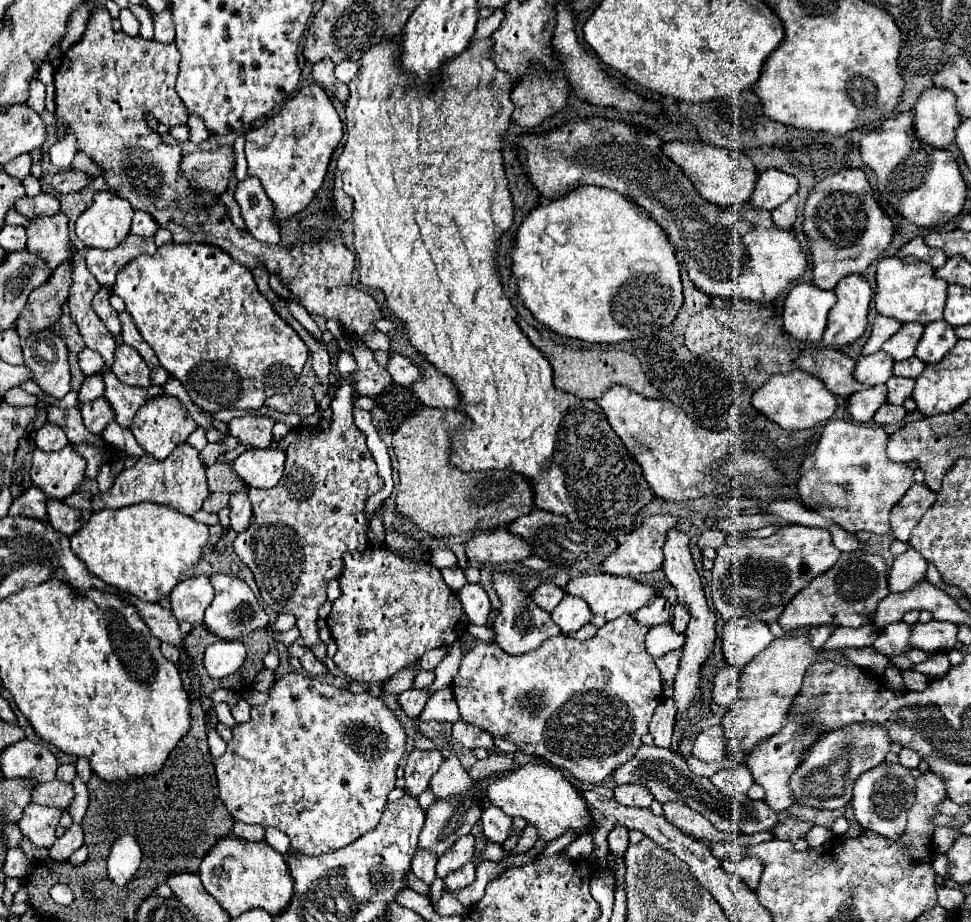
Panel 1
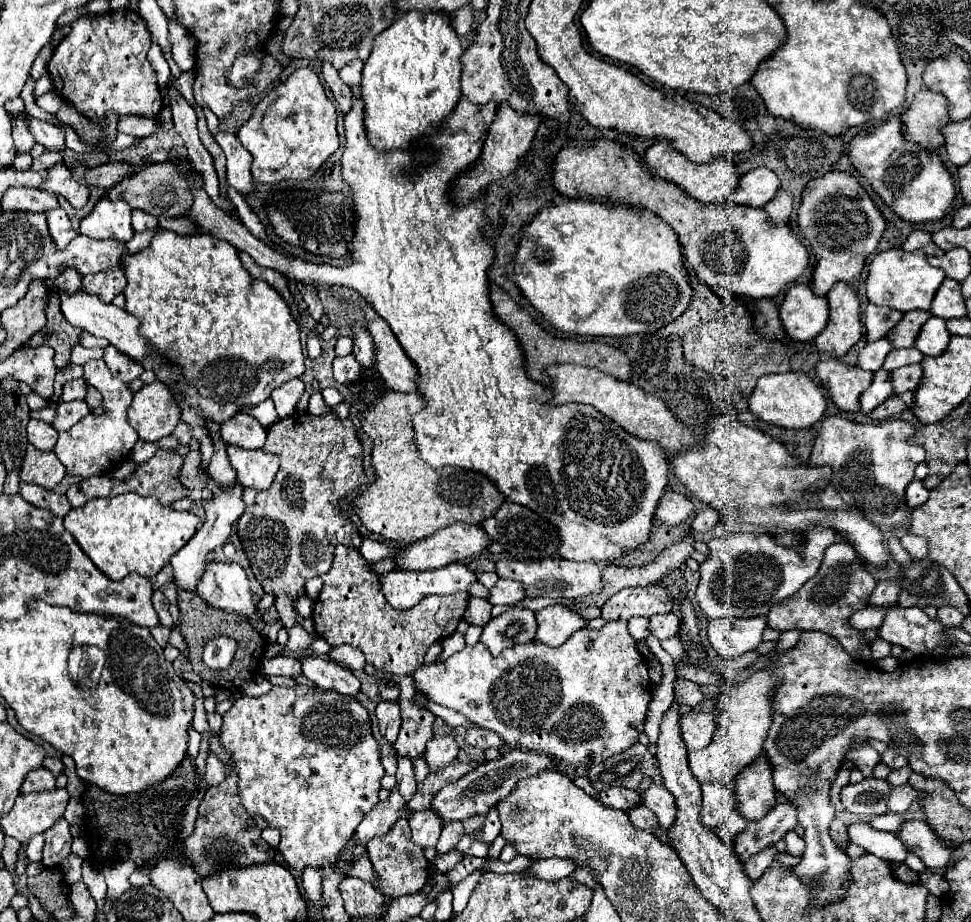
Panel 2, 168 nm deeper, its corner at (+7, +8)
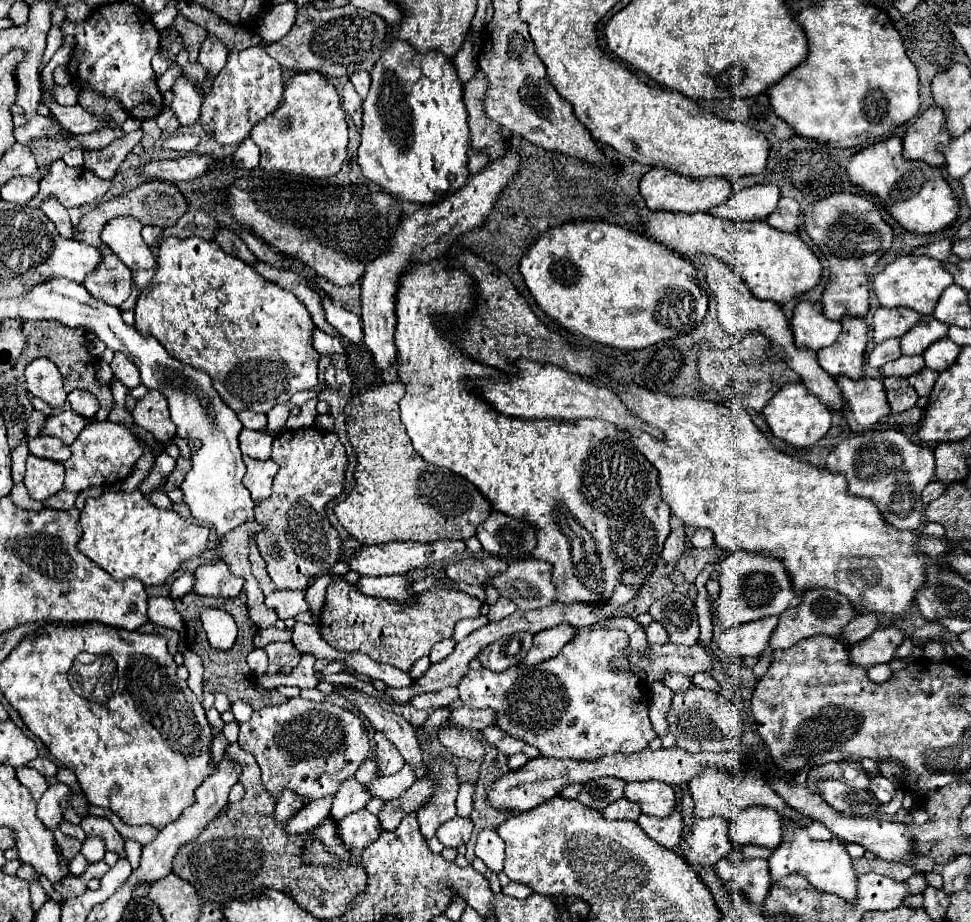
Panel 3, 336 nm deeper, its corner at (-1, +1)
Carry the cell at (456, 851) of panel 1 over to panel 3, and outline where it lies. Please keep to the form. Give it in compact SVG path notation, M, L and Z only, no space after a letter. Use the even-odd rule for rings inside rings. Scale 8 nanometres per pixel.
M452 818L448 822L444 822L438 832L436 832L436 838L446 846L446 848L458 848L462 844L466 844L470 840L470 834L472 834L472 822L470 818Z

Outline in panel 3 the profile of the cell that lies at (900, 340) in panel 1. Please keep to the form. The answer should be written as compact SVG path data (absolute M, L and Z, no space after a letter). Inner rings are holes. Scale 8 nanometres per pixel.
M922 316L920 324L916 328L910 328L902 338L902 354L922 354L930 344L944 338L948 334L948 326L944 322L938 322L934 316Z

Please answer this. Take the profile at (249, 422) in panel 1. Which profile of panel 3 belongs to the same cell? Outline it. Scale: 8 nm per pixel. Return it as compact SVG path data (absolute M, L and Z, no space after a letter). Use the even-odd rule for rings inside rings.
M242 430L240 432L240 450L242 454L256 458L256 460L268 460L272 452L274 438L260 430Z

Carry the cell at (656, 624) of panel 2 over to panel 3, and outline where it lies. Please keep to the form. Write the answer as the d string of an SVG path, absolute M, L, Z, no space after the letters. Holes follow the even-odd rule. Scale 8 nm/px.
M652 622L646 628L646 636L650 644L668 644L668 632L664 632L664 626L660 622Z

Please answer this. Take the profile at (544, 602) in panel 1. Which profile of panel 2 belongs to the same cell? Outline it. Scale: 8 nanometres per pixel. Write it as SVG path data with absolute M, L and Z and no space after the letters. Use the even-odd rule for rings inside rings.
M498 579L498 583L490 589L490 597L488 603L490 605L514 605L518 601L524 599L524 589L520 589L520 585L516 585L516 581L508 581L508 579Z

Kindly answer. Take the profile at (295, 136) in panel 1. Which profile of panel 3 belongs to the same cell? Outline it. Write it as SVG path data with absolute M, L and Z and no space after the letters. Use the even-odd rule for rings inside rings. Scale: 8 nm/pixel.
M298 72L284 84L280 108L260 120L250 138L260 148L260 170L292 176L328 178L340 172L346 160L348 128L336 88L318 72Z

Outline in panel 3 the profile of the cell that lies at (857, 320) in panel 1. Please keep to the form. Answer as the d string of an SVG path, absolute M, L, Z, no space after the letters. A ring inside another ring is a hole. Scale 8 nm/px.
M844 316L842 332L836 338L836 344L822 348L818 352L818 364L830 376L850 376L852 380L860 380L864 376L864 348L868 344L868 326L864 318Z

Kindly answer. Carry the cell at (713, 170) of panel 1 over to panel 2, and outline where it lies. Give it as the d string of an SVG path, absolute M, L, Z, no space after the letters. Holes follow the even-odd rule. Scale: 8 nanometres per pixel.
M656 141L646 151L646 155L644 155L644 163L648 165L648 169L652 171L654 177L676 183L684 193L688 193L688 197L694 197L696 201L702 201L702 203L724 203L724 201L728 201L730 193L738 185L738 173L726 157L718 157L712 163L698 165L698 163L688 161L680 153L674 153L674 149L672 149L672 145L668 145L668 141ZM646 155L648 155L648 159L646 159Z

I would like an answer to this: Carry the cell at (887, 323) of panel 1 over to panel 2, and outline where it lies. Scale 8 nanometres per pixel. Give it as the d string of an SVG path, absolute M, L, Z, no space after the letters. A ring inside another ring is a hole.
M868 303L866 313L864 313L864 327L866 327L868 343L872 343L876 339L882 339L900 319L902 319L900 311Z

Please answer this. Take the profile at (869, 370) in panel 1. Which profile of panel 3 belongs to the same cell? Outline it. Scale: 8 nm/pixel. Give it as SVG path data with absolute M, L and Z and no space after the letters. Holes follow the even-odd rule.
M896 338L884 340L884 342L876 344L874 350L870 352L870 356L868 356L868 366L878 370L878 368L882 368L886 362L896 360L900 354L902 354L902 352L900 352L900 342L898 342Z

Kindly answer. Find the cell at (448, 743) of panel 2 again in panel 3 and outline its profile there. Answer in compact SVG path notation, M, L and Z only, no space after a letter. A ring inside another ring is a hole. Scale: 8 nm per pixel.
M444 726L438 732L438 738L446 746L446 750L458 758L480 760L484 756L482 742L478 738L474 738L468 730L462 730L456 726Z

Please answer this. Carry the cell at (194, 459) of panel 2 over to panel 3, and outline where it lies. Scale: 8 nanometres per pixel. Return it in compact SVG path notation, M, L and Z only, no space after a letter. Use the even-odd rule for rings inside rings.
M180 456L178 460L176 460L176 468L172 470L172 474L168 476L168 484L164 484L164 492L170 492L172 490L172 482L174 482L174 486L178 488L180 484L182 484L182 480L184 480L184 476L188 474L188 458L184 458L184 456Z

